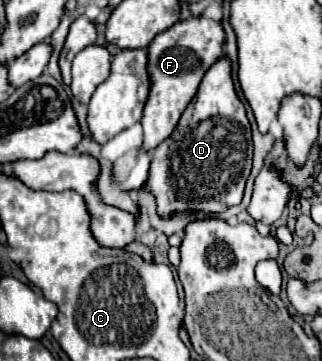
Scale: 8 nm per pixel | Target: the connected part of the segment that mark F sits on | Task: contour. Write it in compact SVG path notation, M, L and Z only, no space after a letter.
M189 17L175 23L171 29L155 35L147 47L147 75L149 75L149 97L143 109L143 149L151 151L163 143L179 123L181 113L195 97L197 87L207 69L223 55L225 31L219 21L207 17Z

